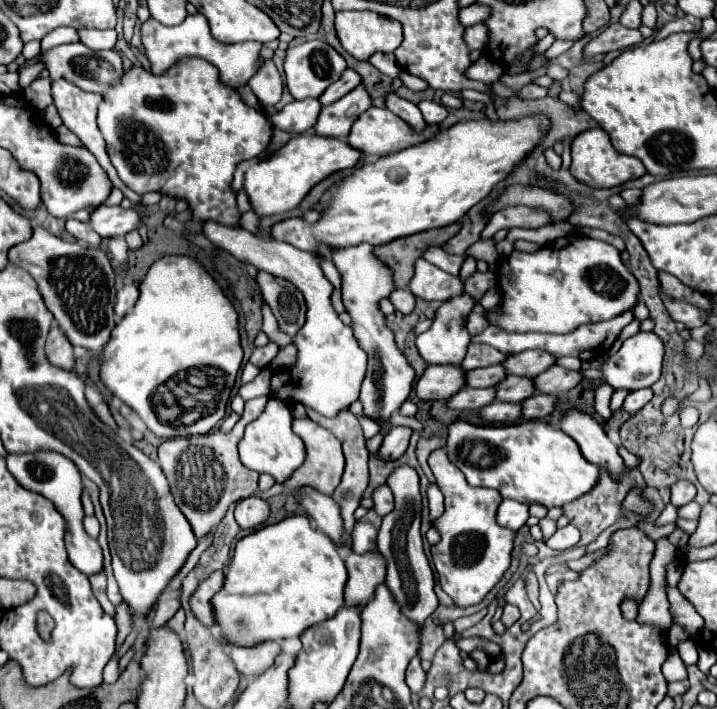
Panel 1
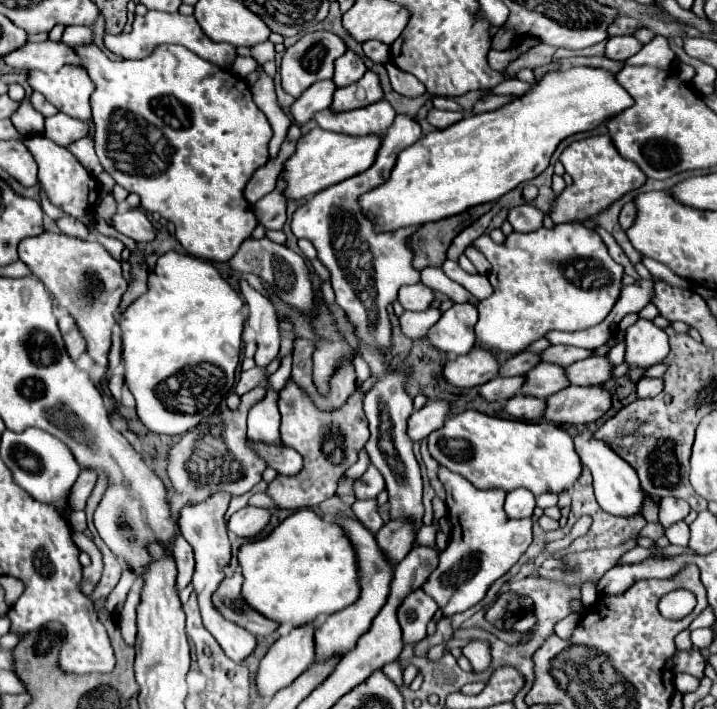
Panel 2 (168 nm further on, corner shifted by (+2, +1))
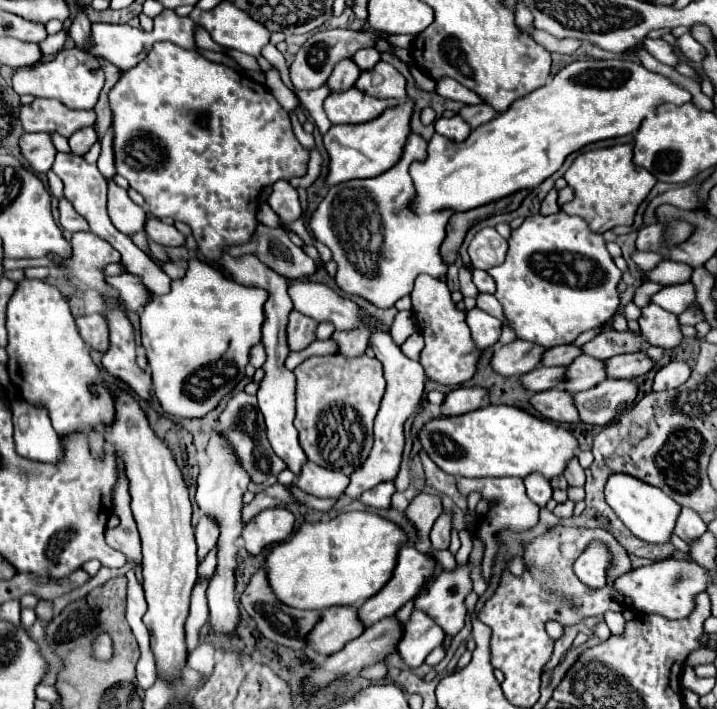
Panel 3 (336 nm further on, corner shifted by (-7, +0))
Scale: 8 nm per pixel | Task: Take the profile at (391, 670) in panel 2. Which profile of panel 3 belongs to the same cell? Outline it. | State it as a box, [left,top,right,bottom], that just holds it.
[359,662,387,680]

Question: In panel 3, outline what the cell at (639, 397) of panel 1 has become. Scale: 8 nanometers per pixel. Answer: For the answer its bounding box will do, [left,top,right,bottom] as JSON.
[653,362,691,390]

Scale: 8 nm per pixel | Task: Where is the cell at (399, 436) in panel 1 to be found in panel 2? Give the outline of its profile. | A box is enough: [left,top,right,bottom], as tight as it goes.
[406,401,448,441]

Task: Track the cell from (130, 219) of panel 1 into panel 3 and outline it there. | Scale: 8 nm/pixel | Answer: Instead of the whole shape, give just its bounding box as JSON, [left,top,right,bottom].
[145,218,185,246]

